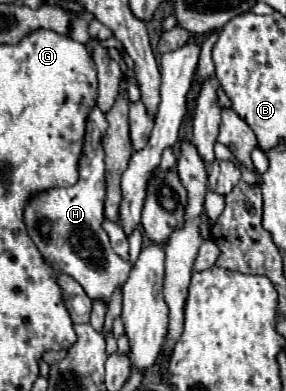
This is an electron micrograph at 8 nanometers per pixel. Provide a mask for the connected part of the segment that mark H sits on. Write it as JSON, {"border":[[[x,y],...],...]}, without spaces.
{"border":[[[93,108],[87,118],[87,134],[83,156],[79,160],[79,182],[69,188],[49,188],[29,198],[23,212],[23,222],[29,238],[35,242],[45,262],[55,270],[75,278],[91,298],[109,302],[113,288],[125,282],[131,264],[119,258],[109,244],[103,230],[103,202],[105,202],[105,152],[101,140],[107,132],[107,118],[99,108]]]}

